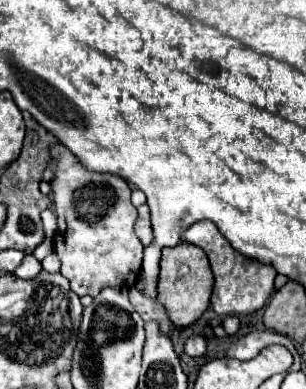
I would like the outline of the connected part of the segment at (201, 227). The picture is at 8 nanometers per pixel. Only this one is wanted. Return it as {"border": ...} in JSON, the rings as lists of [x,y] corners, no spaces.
{"border":[[[198,221],[190,229],[182,233],[182,241],[188,241],[192,245],[198,245],[210,259],[212,271],[214,271],[214,291],[212,291],[212,309],[220,315],[248,315],[258,309],[262,309],[268,301],[268,297],[274,291],[274,277],[276,269],[272,265],[260,263],[256,259],[248,259],[240,255],[232,245],[226,241],[226,237],[216,229],[212,221]]]}

